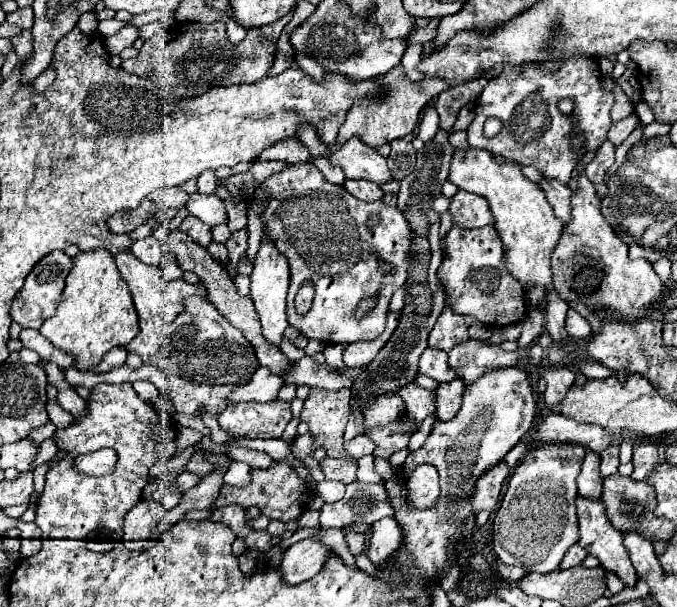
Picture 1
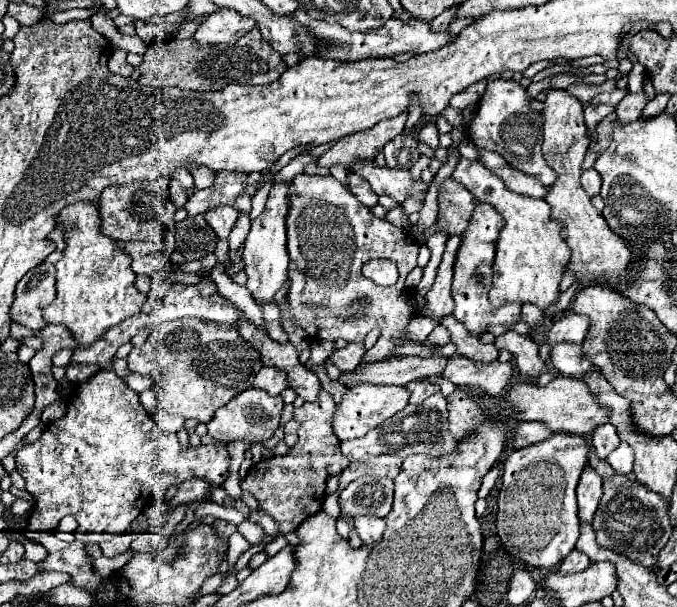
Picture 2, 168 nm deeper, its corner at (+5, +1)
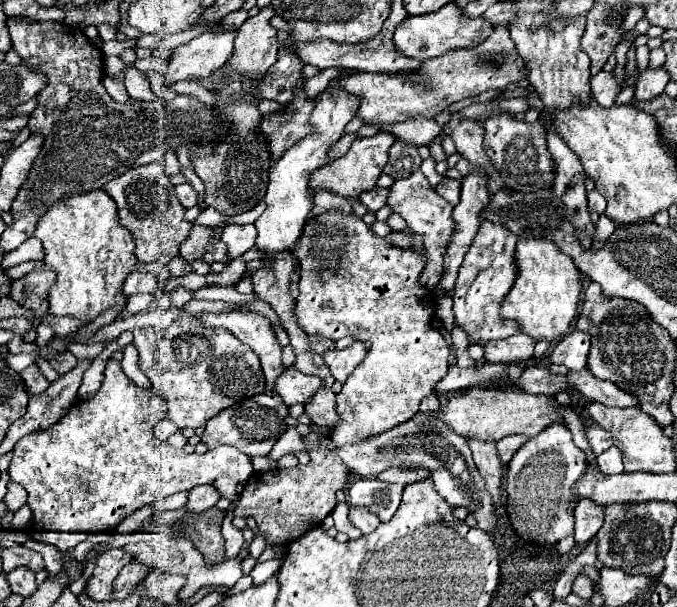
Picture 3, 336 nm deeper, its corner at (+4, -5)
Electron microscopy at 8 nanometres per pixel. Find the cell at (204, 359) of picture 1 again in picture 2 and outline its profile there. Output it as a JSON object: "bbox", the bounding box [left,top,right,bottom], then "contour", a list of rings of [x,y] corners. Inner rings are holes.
{"bbox":[127,320,263,424],"contour":[[[173,320],[165,326],[153,328],[151,336],[127,356],[129,370],[139,374],[149,374],[153,378],[153,390],[157,394],[157,404],[167,414],[181,414],[183,418],[195,418],[197,422],[207,424],[213,414],[225,406],[231,398],[253,386],[255,374],[263,368],[259,352],[249,346],[233,326],[219,326],[215,322],[197,322],[197,320]]]}

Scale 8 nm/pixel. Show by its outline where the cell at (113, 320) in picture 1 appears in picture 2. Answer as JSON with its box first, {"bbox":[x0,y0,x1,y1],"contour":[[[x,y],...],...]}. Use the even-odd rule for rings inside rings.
{"bbox":[43,202,147,346],"contour":[[[77,202],[73,206],[65,206],[57,214],[57,224],[65,226],[65,250],[63,258],[55,264],[57,268],[57,296],[45,308],[43,316],[49,324],[63,324],[67,326],[79,346],[89,346],[99,340],[105,330],[119,324],[121,320],[137,314],[145,304],[147,296],[135,288],[135,272],[131,270],[131,256],[123,252],[121,246],[115,244],[111,236],[105,236],[101,230],[101,216],[97,212],[97,202]]]}

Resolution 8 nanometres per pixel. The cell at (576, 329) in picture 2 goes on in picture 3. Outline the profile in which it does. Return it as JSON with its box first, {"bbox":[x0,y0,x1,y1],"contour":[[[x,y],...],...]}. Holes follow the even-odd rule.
{"bbox":[550,330,590,370],"contour":[[[572,330],[554,346],[550,354],[550,362],[564,364],[570,370],[580,370],[580,368],[586,368],[588,350],[590,350],[590,334]]]}

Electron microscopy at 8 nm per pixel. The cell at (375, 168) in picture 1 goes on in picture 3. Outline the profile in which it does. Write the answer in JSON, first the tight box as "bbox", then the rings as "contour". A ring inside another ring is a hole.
{"bbox":[388,170,454,290],"contour":[[[416,170],[410,178],[400,178],[392,184],[392,188],[388,192],[388,206],[406,220],[406,224],[412,232],[424,236],[426,266],[420,274],[420,284],[424,288],[432,290],[438,284],[438,278],[442,276],[442,258],[446,252],[446,242],[450,240],[450,234],[454,232],[452,206],[430,188],[426,176],[420,170]]]}

